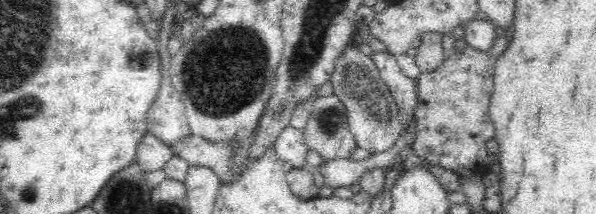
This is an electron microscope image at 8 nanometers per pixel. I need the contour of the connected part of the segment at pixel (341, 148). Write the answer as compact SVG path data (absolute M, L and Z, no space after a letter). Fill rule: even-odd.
M336 94L316 98L313 112L303 132L309 151L318 152L324 161L349 158L356 148L354 136L350 133L346 107Z

